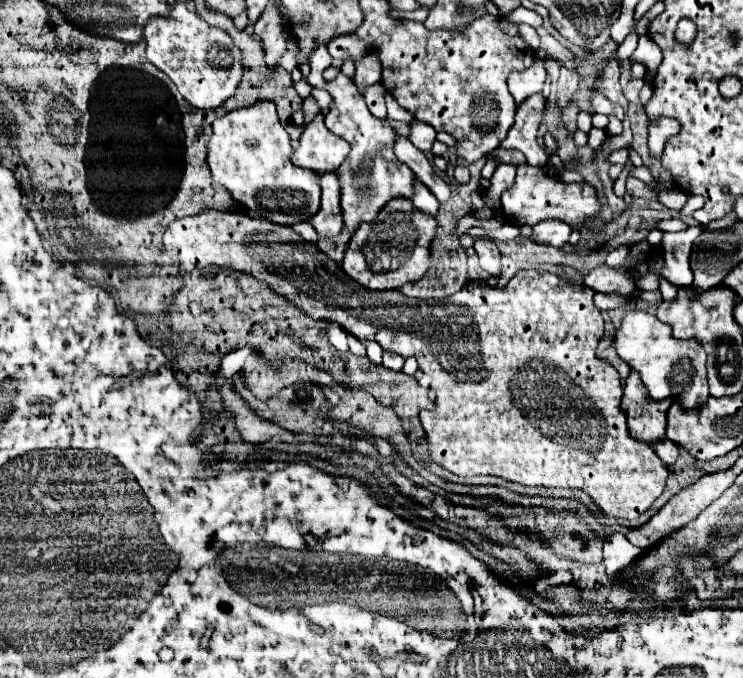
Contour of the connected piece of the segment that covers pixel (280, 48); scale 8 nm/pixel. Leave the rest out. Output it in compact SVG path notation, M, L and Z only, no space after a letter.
M267 5L261 17L255 23L255 35L261 37L265 49L265 63L275 67L279 57L285 53L285 35L283 35L283 17L277 5Z

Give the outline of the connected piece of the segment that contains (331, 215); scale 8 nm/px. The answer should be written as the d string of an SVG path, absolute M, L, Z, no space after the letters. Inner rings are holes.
M335 171L321 175L321 189L321 209L315 215L315 219L311 219L311 225L317 229L321 237L333 237L339 235L343 227L343 215L339 205L341 185Z

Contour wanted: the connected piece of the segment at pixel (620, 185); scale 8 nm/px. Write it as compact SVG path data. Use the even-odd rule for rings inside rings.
M628 160L622 172L618 176L617 180L614 182L614 192L617 196L623 197L626 190L626 180L629 177L630 168L633 166L630 160Z

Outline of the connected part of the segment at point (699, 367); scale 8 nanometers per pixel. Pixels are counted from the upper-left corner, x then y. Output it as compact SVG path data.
M627 311L621 327L615 331L615 347L629 367L641 373L643 383L653 399L679 399L683 407L701 407L709 397L705 351L697 339L675 339L671 325L659 321L647 311Z

